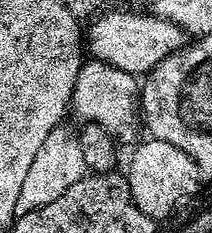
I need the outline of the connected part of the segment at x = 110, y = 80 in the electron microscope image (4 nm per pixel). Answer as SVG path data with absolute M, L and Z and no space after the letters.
M89 58L78 73L76 92L72 95L71 114L85 119L85 124L102 125L121 144L132 145L137 142L136 134L142 131L142 112L140 110L140 87L137 76L126 73L114 65L100 59Z

